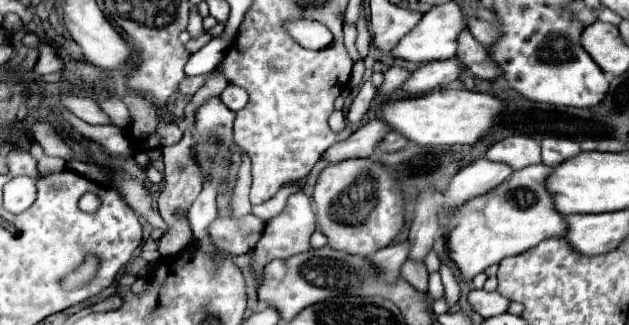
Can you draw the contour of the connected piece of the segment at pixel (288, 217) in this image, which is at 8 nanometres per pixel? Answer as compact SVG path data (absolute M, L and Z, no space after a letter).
M292 193L288 197L288 205L284 207L284 211L280 215L276 215L274 219L270 219L266 223L264 235L258 241L258 245L254 247L254 257L252 257L252 269L254 269L254 279L260 281L262 279L262 267L266 263L270 263L272 259L286 259L298 253L304 253L306 249L310 249L310 235L316 229L316 219L310 207L310 197L306 193Z

